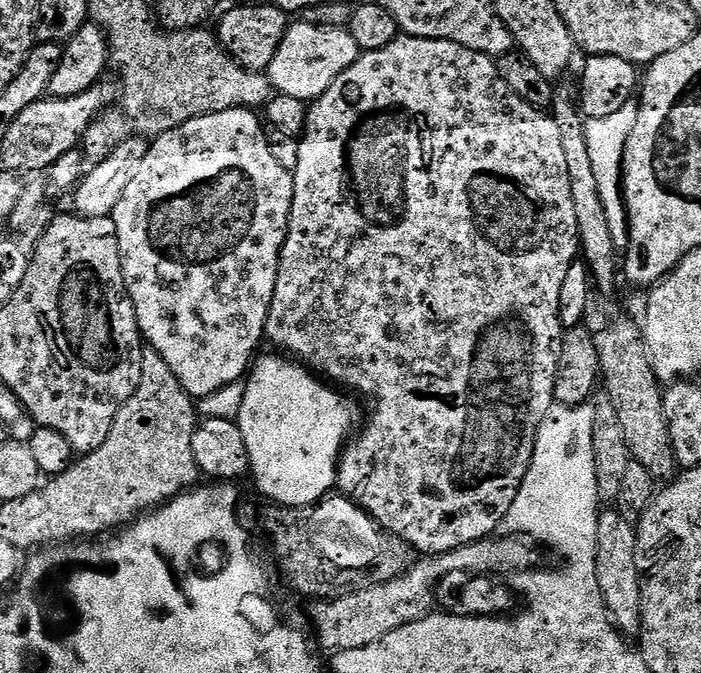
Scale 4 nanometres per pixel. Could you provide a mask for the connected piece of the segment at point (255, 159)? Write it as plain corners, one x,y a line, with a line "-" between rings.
246,108
222,110
194,118
174,130
155,137
149,143
148,153
142,158
138,172
126,186
117,208
111,214
120,247
124,281
134,302
140,335
147,347
162,354
162,358
166,358
166,366
174,370
174,378
182,382
182,386
193,398
213,394
214,391
222,390
224,386
239,381
249,371
257,355
256,347
259,346
260,340
262,344
265,339
264,327
274,298
274,286
278,282
278,262
288,233
290,206
294,202
294,178
289,165
284,165
272,153
272,148
268,145
268,136
264,133
265,125
262,120
260,125
259,119
261,120
261,117
255,111

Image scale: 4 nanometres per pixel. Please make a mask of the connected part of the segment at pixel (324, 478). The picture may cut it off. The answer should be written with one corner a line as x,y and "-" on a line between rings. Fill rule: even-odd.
261,355
251,365
246,376
245,397
242,399
238,423
242,430
242,438
246,438
250,476
251,479
256,479
261,494
269,496
272,499
269,501
276,506
304,508
307,504
319,504
337,487
336,470
340,467
340,453
344,451
346,441
353,435
361,416
355,402
347,400
343,391
329,386
295,359
275,355

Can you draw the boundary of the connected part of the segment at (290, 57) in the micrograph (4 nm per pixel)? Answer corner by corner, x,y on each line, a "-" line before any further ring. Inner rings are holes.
303,22
293,23
282,38
266,75
273,89
281,96
298,98
305,102
320,99
330,82
342,74
362,55
348,30
342,28
319,28

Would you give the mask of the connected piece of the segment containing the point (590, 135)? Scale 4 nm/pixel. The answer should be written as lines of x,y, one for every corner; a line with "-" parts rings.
628,103
622,110
609,114
606,118
585,119
586,147
590,152
590,163
594,169
598,195
602,198
602,210
606,212
606,223
610,228
610,238
617,250
628,246
628,211
624,209
624,151
630,138
630,130
634,130
637,105

